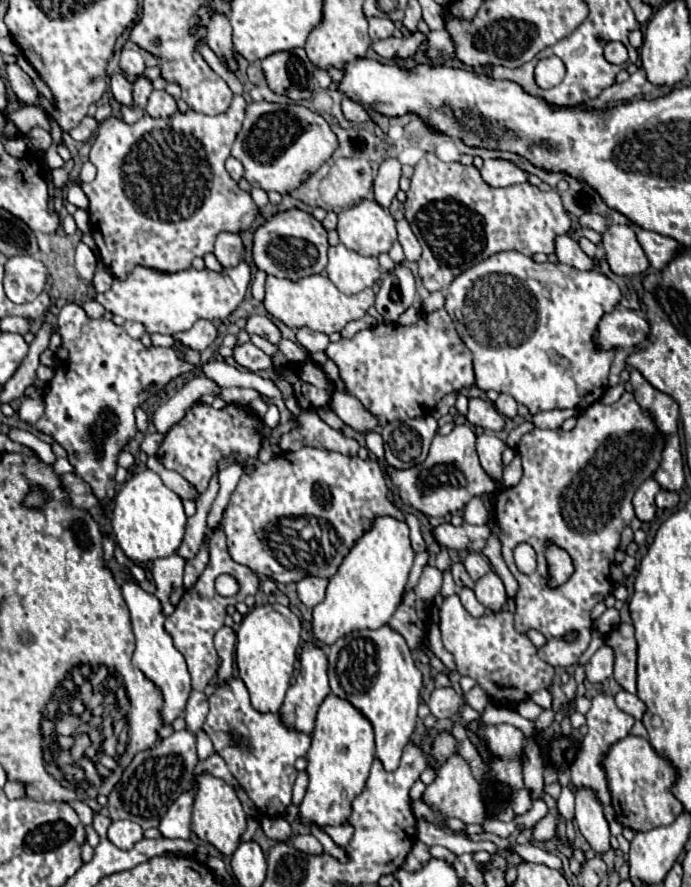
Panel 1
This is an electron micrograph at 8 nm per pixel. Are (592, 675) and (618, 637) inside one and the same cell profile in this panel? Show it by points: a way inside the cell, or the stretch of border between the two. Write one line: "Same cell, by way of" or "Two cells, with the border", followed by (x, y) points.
Two cells, with the border (605, 644), (608, 647), (611, 647), (611, 650), (614, 652), (613, 677)

